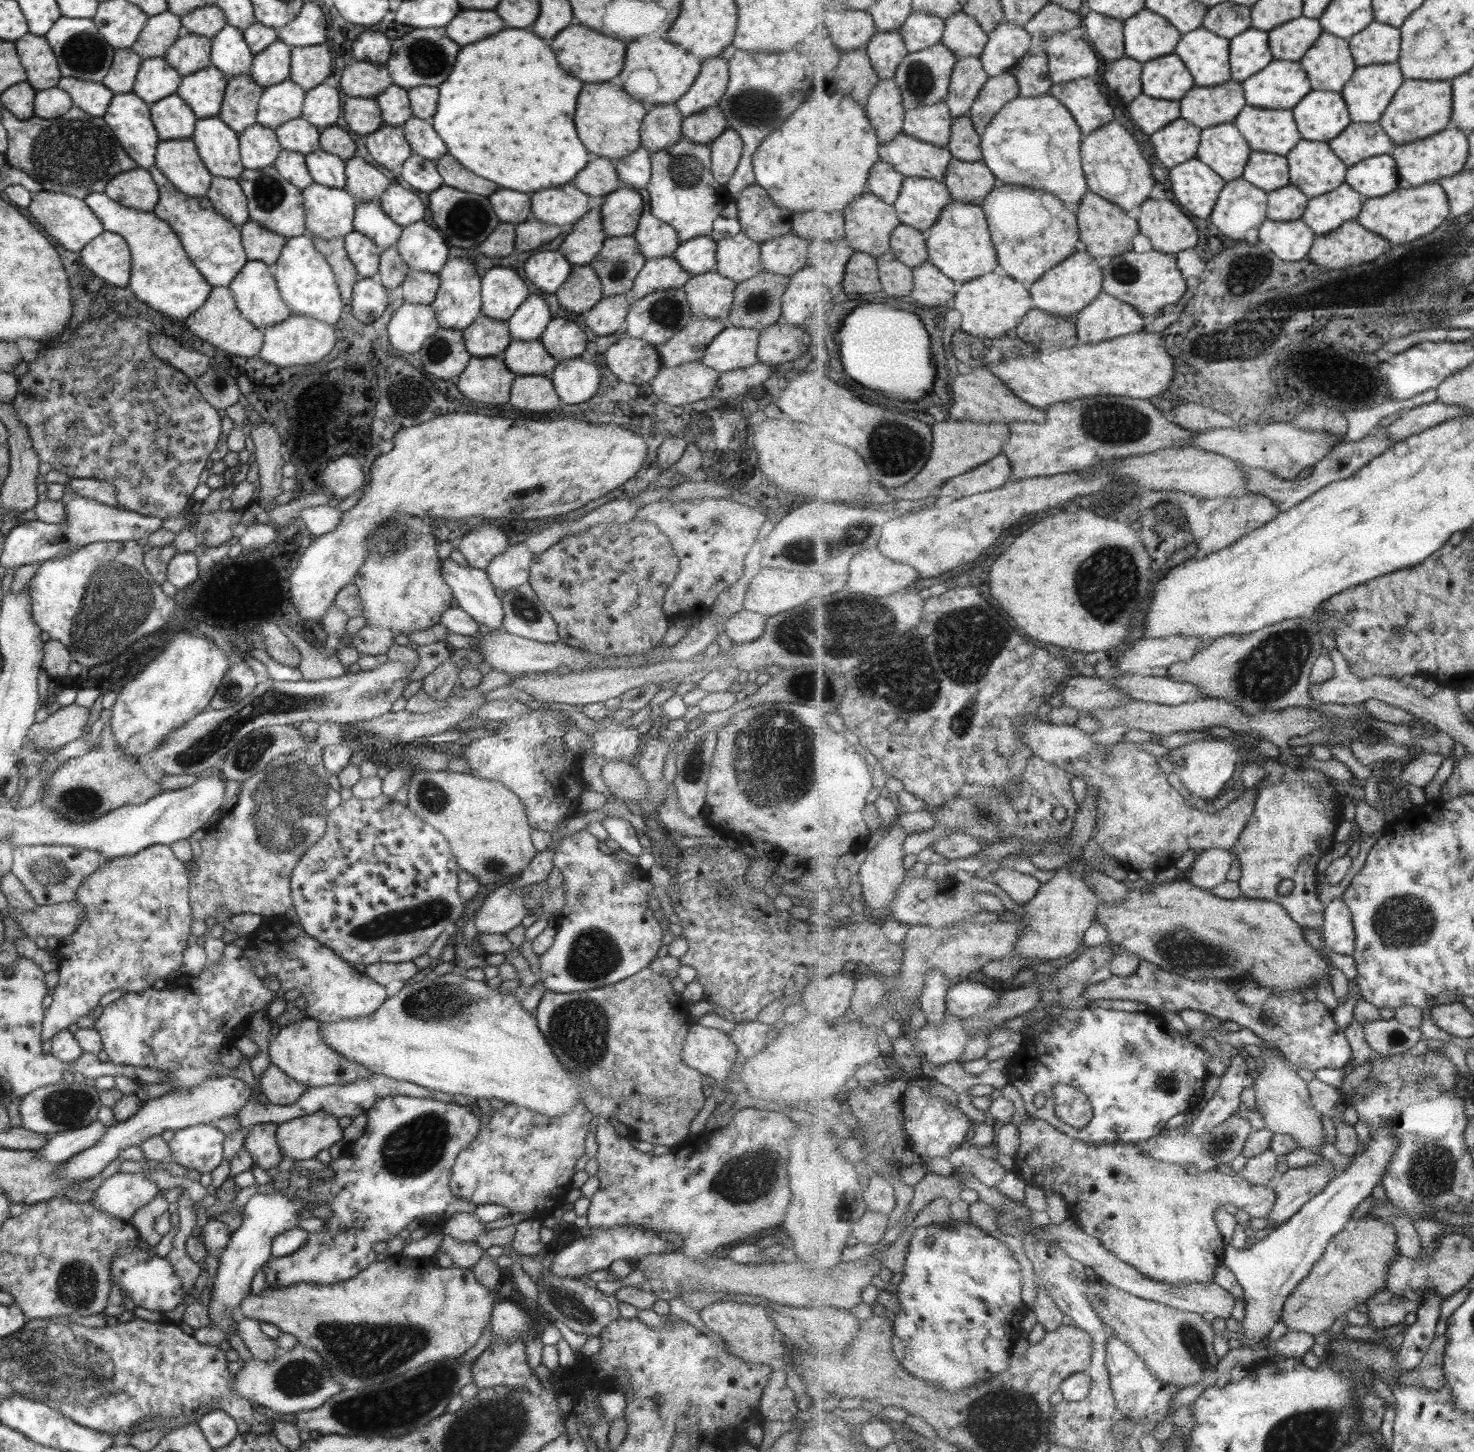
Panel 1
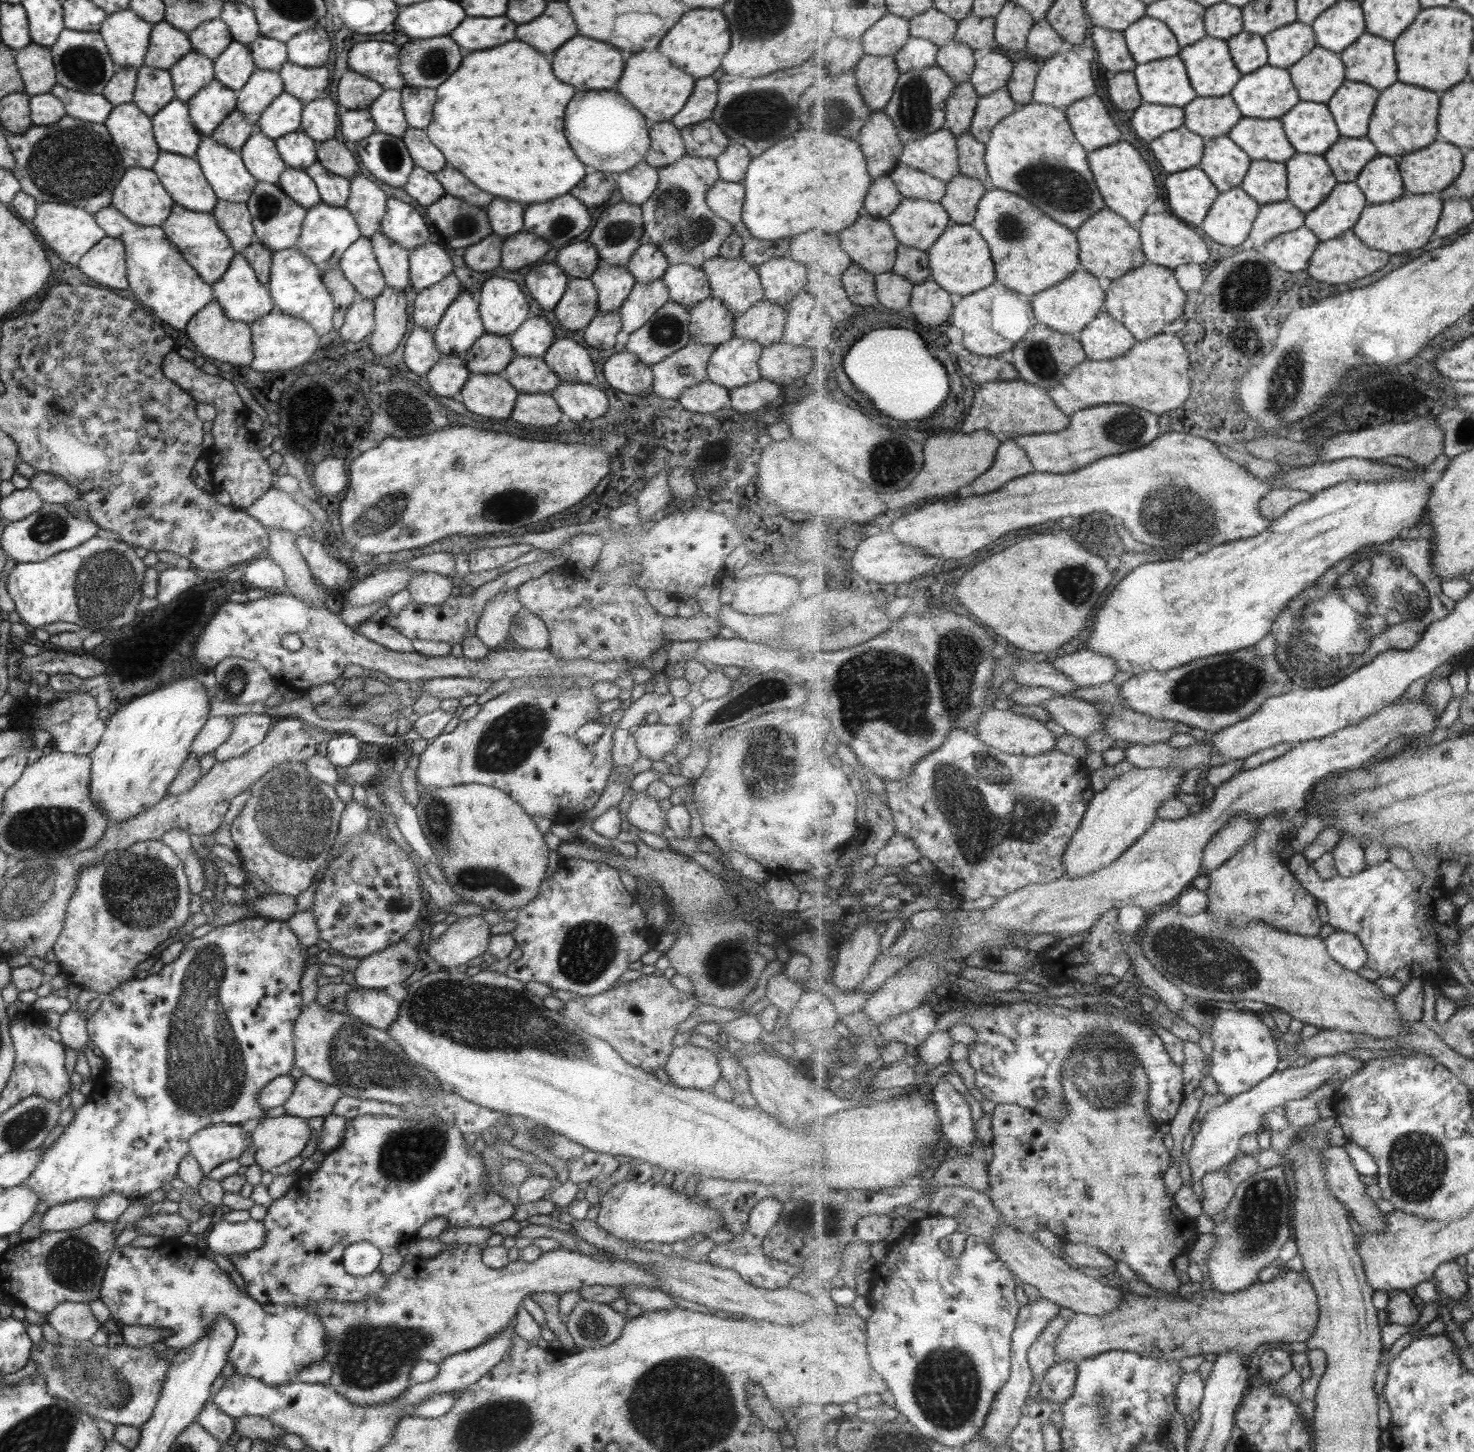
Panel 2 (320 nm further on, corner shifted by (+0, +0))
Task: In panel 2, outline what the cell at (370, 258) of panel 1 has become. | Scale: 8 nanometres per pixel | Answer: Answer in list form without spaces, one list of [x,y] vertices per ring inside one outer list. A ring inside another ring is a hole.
[[[359,237],[341,255],[338,267],[354,288],[357,298],[372,300],[386,287],[371,241]]]

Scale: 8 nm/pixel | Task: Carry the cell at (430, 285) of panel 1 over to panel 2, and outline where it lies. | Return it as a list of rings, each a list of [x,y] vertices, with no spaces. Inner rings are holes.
[[[449,273],[441,282],[417,293],[411,314],[414,326],[433,333],[445,309],[463,290],[455,275]]]

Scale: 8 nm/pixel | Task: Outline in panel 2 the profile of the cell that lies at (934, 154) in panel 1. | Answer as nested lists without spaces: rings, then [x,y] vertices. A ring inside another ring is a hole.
[[[899,164],[889,176],[896,181],[904,198],[937,202],[946,195],[948,183],[919,168]]]

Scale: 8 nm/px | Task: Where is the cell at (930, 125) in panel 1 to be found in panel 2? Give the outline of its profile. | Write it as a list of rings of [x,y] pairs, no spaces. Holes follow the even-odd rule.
[[[946,127],[923,138],[909,140],[904,143],[899,164],[919,168],[947,183],[951,182],[961,174],[957,141],[958,138]]]

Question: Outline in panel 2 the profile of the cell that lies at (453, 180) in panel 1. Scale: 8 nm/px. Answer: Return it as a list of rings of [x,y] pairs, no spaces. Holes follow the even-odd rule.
[[[443,168],[439,172],[433,174],[435,180],[443,187],[445,194],[454,196],[467,204],[475,206],[487,206],[493,196],[481,192],[479,188],[475,188],[469,180],[465,180],[465,176],[461,176],[457,170],[453,168]]]

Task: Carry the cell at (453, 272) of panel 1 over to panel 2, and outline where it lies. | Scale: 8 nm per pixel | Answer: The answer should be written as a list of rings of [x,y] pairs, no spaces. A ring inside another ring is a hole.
[[[465,289],[445,309],[432,333],[434,347],[441,355],[460,356],[484,333],[478,303]]]

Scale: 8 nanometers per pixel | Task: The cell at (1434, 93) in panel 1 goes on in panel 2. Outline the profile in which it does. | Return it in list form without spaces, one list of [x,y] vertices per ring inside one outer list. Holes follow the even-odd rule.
[[[1397,82],[1393,87],[1380,92],[1380,99],[1377,101],[1376,110],[1369,125],[1368,137],[1373,141],[1373,144],[1376,144],[1381,155],[1407,154],[1413,150],[1428,147],[1441,137],[1439,129],[1440,100],[1439,93],[1413,84]],[[1397,126],[1407,126],[1407,130],[1413,136],[1413,150],[1401,148],[1397,144],[1397,138],[1395,138]]]

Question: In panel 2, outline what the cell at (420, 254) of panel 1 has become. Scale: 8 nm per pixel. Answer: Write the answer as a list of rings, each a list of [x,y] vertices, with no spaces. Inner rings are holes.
[[[429,240],[409,251],[408,263],[408,285],[415,293],[441,282],[452,272],[451,259],[444,247]]]

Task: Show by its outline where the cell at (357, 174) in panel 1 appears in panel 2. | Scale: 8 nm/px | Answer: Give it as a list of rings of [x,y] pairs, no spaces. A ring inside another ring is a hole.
[[[361,174],[350,180],[350,191],[345,207],[353,216],[361,237],[370,238],[380,230],[380,222],[388,197]]]

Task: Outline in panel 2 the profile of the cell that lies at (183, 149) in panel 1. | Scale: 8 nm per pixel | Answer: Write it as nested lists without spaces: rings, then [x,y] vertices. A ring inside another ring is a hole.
[[[159,151],[151,170],[174,204],[191,212],[212,212],[218,198],[195,159]]]

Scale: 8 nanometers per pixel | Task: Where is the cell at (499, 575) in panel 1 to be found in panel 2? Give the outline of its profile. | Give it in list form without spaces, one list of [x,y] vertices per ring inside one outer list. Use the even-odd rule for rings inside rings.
[[[516,590],[497,594],[483,608],[475,628],[475,635],[491,650],[499,649],[503,643],[510,641],[509,627],[513,616],[521,608]]]

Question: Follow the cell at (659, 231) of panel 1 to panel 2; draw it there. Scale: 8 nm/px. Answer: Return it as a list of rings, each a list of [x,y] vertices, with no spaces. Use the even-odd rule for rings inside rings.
[[[643,239],[642,245],[630,256],[625,269],[636,282],[651,282],[661,279],[668,265],[663,253]]]

